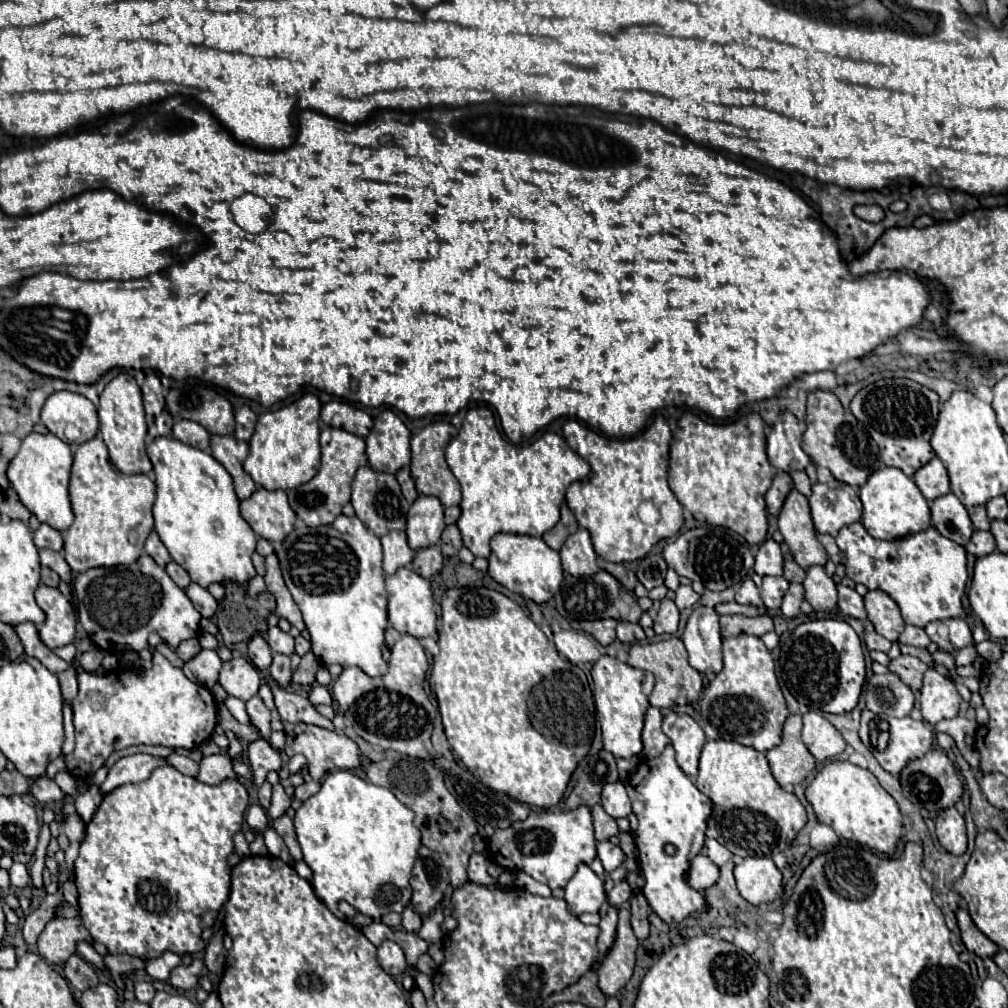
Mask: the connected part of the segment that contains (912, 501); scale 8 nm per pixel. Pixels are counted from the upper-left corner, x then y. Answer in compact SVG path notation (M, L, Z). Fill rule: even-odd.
M881 466L879 470L875 470L869 476L869 480L865 482L865 486L861 486L859 498L863 502L861 522L863 522L865 530L877 540L895 540L895 538L901 538L907 534L921 532L931 524L929 506L921 494L921 490L917 488L917 484L911 478L907 478L897 468Z

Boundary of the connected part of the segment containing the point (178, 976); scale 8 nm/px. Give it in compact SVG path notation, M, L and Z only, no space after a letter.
M195 959L193 964L189 964L189 966L177 966L171 970L169 982L179 990L191 990L199 984L199 976L201 976L203 968L203 959Z

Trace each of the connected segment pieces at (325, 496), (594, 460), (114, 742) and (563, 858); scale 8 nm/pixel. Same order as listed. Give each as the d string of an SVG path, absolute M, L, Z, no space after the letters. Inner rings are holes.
M323 428L321 432L321 468L307 484L287 490L289 506L307 526L323 526L331 524L339 514L341 508L351 500L351 482L359 466L365 462L365 440L341 430L341 428Z
M663 416L633 438L609 438L597 434L579 420L567 420L563 436L573 452L577 452L589 466L591 474L583 482L573 482L567 490L567 504L581 528L587 528L593 538L595 552L609 562L633 562L643 558L659 540L671 538L683 526L683 508L669 488L669 444L671 430ZM643 500L659 508L659 522L655 526L643 524L637 508Z
M153 652L153 666L149 670L117 670L107 674L87 674L77 676L79 696L73 702L73 724L75 724L75 750L65 756L67 770L75 778L87 778L103 766L111 752L123 750L139 744L159 744L167 748L197 748L201 742L209 740L217 726L217 706L211 692L191 682L181 668L175 668L165 656Z
M579 806L575 810L559 810L559 812L531 812L527 820L515 822L509 828L497 828L489 838L489 858L511 870L525 872L535 880L547 884L551 890L565 888L569 878L575 874L581 862L591 864L595 860L595 836L591 824L591 812L587 806Z

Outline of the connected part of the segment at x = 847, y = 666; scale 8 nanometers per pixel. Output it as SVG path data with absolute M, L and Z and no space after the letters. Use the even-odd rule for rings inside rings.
M811 620L797 626L781 644L781 676L799 704L813 710L845 714L857 706L865 682L865 658L859 636L841 620Z

